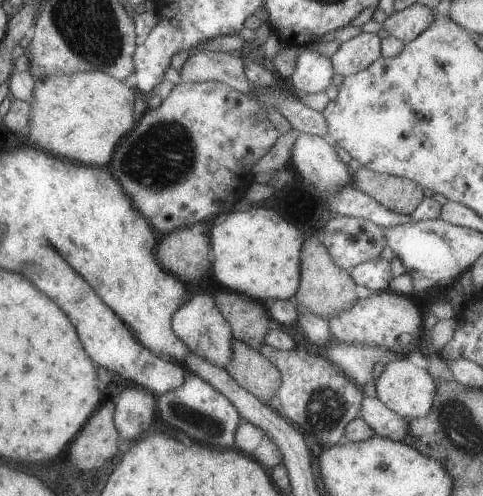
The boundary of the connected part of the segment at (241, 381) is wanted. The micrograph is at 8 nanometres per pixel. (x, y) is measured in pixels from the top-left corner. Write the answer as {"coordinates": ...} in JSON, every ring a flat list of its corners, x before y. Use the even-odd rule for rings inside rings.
{"coordinates":[[234,338,232,358,225,370,239,386,264,403,269,403,276,396,282,384,281,374,270,360,262,356,260,351]]}

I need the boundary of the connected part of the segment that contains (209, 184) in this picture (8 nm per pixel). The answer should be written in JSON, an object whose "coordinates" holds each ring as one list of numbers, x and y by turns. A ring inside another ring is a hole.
{"coordinates":[[219,81,175,85,170,96,162,100,156,110,147,109,145,113,134,131,116,146,110,166,114,168,114,177,120,180,124,192,145,219,164,234,233,212,255,182,252,168,281,135,258,102]]}

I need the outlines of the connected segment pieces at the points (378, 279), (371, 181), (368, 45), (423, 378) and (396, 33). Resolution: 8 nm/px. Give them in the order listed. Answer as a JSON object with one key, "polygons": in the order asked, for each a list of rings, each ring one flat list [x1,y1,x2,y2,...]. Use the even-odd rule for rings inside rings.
{"polygons":[[[380,257,358,264,349,274,357,286,366,287,371,293,381,292,389,289,393,280,390,264]],[[365,167,352,172,351,187,370,195,382,206,400,215,411,215,425,198,420,184,394,175,380,175]],[[362,32,344,42,330,61,335,74,346,77,367,68,378,60,381,54,381,39,378,34]],[[408,358,392,360,385,367,382,376,375,383,377,398,387,408,409,421,429,415,433,408,436,386,427,370,412,364]],[[416,2,404,10,394,12,383,23,383,28,388,31,389,35,408,43,434,24,434,18,436,18,434,11]]]}

